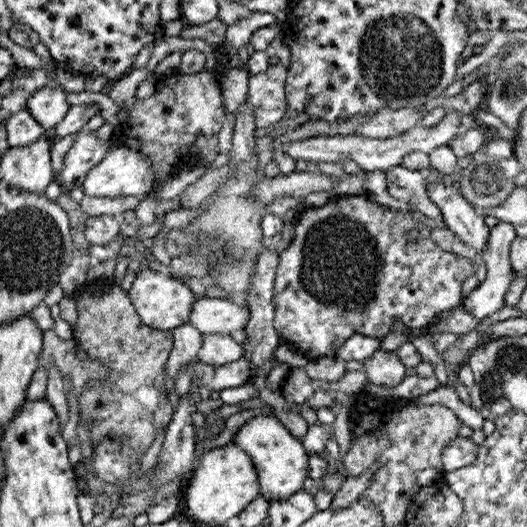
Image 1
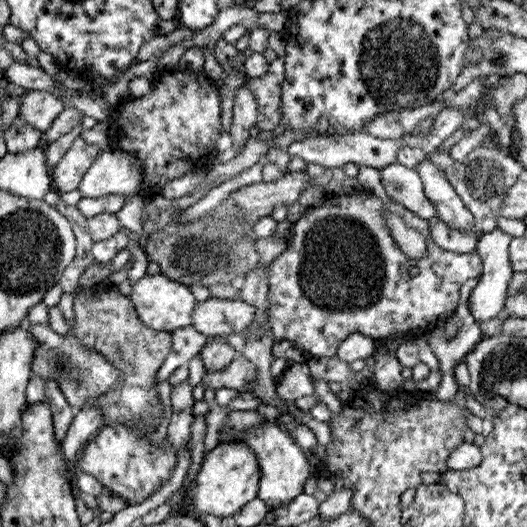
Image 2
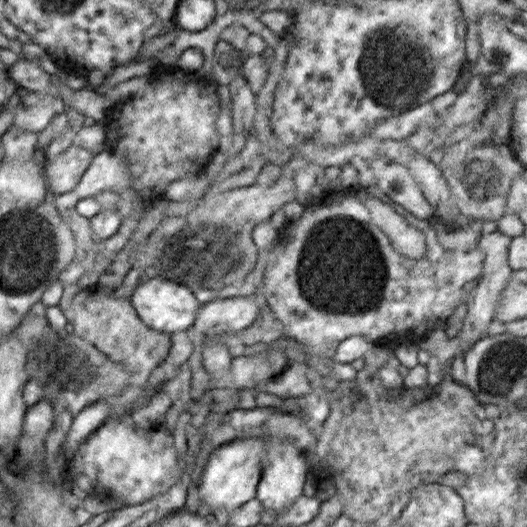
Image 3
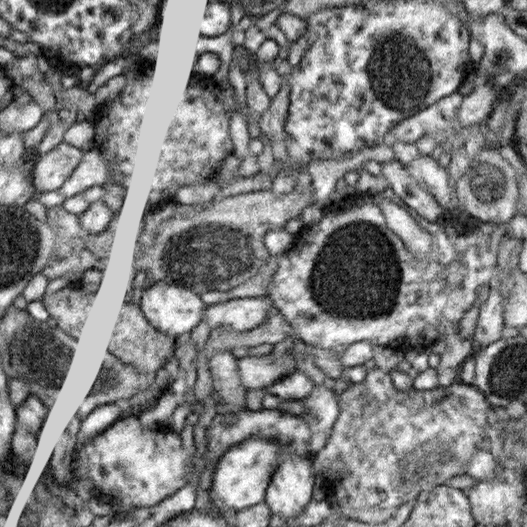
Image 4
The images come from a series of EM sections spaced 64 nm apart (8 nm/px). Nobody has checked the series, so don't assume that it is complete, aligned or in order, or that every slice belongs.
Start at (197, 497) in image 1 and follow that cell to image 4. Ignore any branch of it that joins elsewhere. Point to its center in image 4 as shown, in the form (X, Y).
(241, 479)

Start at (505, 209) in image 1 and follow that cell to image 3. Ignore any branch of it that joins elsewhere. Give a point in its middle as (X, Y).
(521, 195)

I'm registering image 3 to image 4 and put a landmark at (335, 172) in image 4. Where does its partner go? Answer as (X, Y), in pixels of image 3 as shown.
(316, 167)

